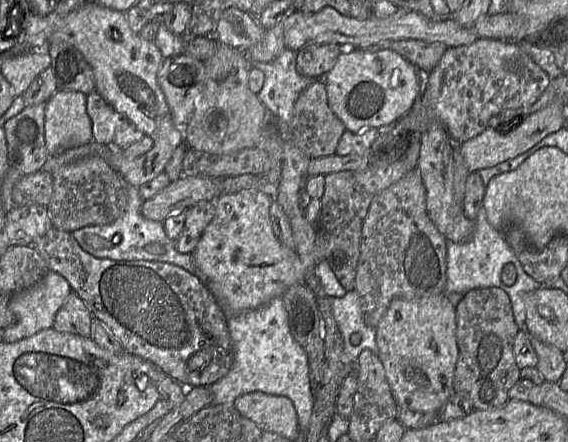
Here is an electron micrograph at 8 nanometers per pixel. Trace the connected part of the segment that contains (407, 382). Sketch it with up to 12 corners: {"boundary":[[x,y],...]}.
{"boundary":[[394,298],[376,330],[397,406],[455,392],[455,307]]}

